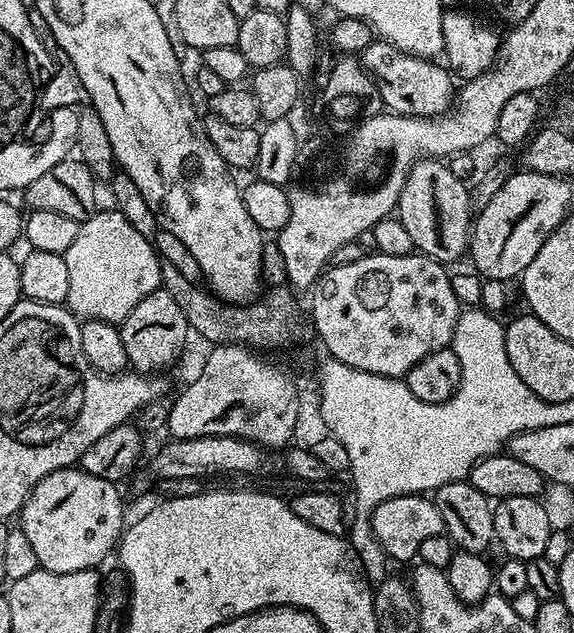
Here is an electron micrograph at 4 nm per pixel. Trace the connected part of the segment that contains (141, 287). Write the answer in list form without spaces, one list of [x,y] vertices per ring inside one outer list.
[[[97,211],[87,218],[80,224],[77,239],[73,239],[69,251],[63,254],[65,267],[69,267],[66,308],[80,319],[122,323],[141,299],[162,286],[161,258],[151,243],[151,237],[141,235],[118,211]]]

